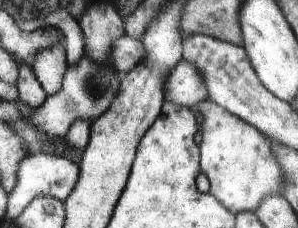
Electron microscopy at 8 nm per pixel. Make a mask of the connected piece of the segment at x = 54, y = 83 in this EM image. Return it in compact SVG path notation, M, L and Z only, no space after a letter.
M61 46L48 49L45 56L39 56L37 67L40 79L48 96L54 96L62 90L69 69L67 49Z

